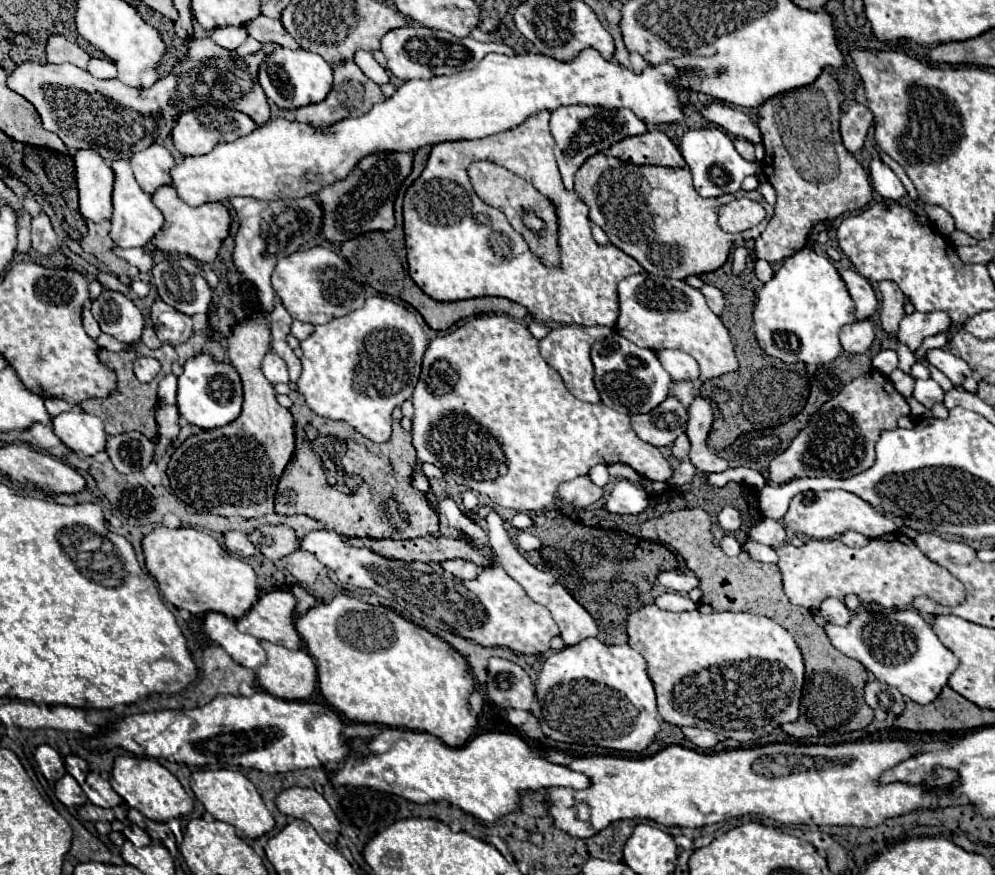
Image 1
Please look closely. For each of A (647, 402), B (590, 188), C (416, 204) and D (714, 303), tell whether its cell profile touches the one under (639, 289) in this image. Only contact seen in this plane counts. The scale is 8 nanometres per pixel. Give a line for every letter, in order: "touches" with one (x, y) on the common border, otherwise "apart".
A: touches (632, 341)
B: touches (662, 276)
C: touches (618, 295)
D: touches (707, 303)

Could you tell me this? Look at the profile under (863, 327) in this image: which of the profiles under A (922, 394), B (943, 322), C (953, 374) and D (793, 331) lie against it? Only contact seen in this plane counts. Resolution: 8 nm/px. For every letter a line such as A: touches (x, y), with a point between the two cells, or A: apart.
A: apart
B: apart
C: apart
D: touches (839, 333)

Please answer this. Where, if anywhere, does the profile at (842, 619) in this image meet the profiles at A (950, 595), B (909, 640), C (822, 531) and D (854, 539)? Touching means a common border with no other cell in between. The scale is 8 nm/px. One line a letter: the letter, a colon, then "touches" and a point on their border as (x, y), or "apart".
A: touches (827, 597)
B: touches (841, 625)
C: apart
D: apart

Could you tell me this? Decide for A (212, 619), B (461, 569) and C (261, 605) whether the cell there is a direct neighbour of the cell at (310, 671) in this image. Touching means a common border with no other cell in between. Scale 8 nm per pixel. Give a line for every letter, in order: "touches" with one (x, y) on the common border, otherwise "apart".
A: touches (265, 655)
B: apart
C: touches (280, 644)

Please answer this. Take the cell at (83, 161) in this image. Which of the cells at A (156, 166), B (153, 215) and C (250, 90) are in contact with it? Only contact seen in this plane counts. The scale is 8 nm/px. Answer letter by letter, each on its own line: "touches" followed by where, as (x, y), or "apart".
A: apart
B: touches (112, 189)
C: touches (95, 150)

